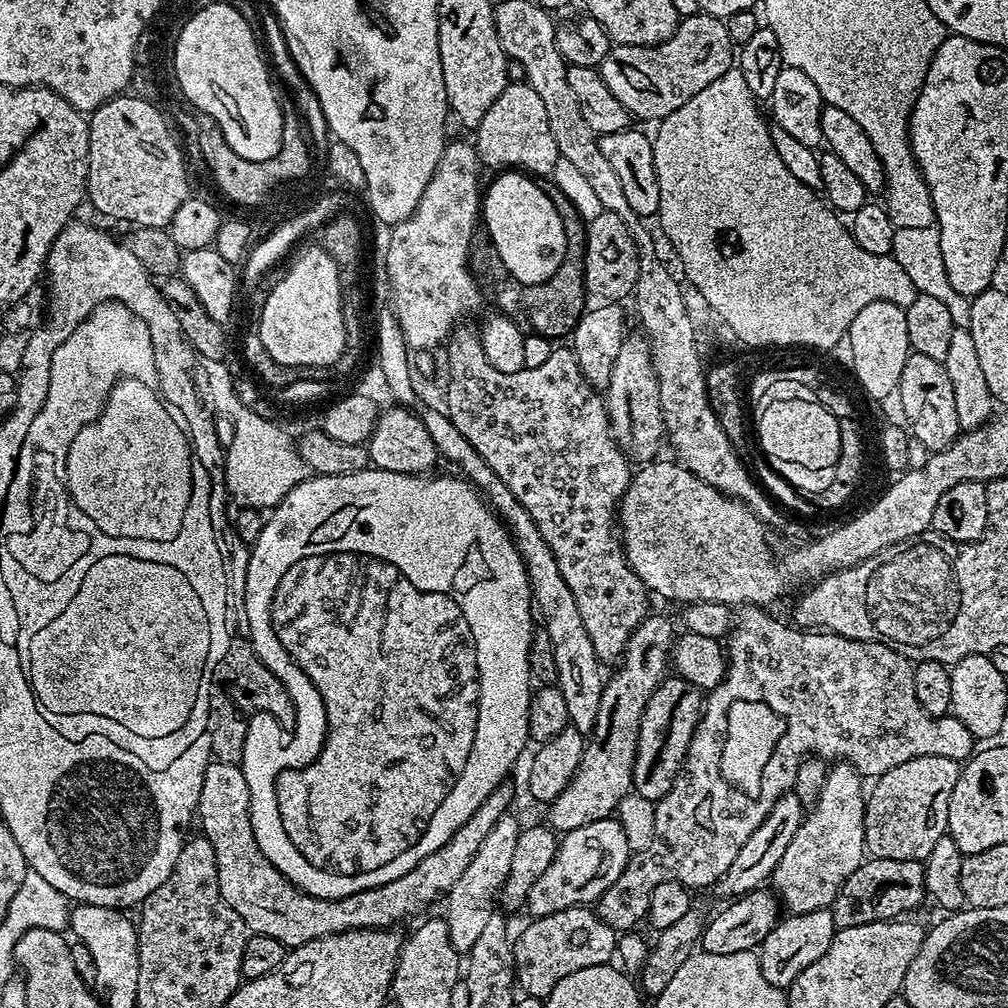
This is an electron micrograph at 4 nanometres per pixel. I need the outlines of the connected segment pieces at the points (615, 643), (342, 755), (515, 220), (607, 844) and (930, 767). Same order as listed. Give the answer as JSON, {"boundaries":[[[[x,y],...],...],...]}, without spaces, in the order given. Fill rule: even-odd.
{"boundaries":[[[[460,324],[456,328],[455,325],[448,333],[447,348],[448,389],[444,392],[445,405],[443,404],[443,407],[446,409],[448,417],[466,437],[466,442],[470,442],[470,446],[474,446],[474,450],[478,450],[478,454],[482,454],[482,458],[486,458],[486,466],[490,466],[490,470],[494,470],[494,474],[498,474],[498,478],[502,478],[506,490],[510,490],[510,494],[514,494],[514,498],[518,498],[518,502],[524,507],[526,514],[530,514],[530,518],[538,526],[538,534],[542,534],[546,546],[550,546],[550,554],[554,554],[554,562],[558,562],[558,570],[562,570],[562,578],[566,578],[566,586],[570,586],[570,594],[574,594],[574,602],[578,602],[578,614],[582,614],[582,626],[586,626],[586,634],[590,634],[590,642],[594,642],[596,657],[602,662],[619,661],[624,655],[624,649],[628,647],[628,639],[631,638],[633,630],[644,621],[645,616],[649,615],[650,593],[638,578],[638,574],[634,574],[634,570],[628,565],[628,559],[624,556],[624,545],[618,535],[618,505],[620,499],[624,497],[628,483],[632,481],[634,472],[630,467],[628,457],[625,456],[619,444],[612,439],[612,429],[608,427],[608,412],[604,409],[603,395],[597,389],[588,387],[586,378],[576,361],[576,356],[568,346],[553,347],[550,358],[546,358],[546,362],[542,362],[542,366],[524,367],[514,374],[506,374],[502,370],[490,366],[480,341],[480,333],[475,327],[472,329]]],[[[371,466],[365,468],[363,472],[346,474],[345,476],[309,475],[308,479],[301,482],[298,486],[294,486],[294,490],[290,490],[290,494],[286,494],[286,498],[282,498],[282,502],[271,509],[270,515],[264,521],[262,534],[258,534],[255,544],[251,545],[250,548],[249,569],[246,572],[245,610],[249,619],[252,648],[258,654],[258,658],[262,658],[262,662],[269,673],[275,679],[276,676],[280,679],[280,684],[288,691],[288,696],[292,699],[294,707],[300,708],[304,704],[304,676],[312,683],[313,690],[320,695],[320,704],[324,707],[324,716],[320,712],[307,712],[304,708],[298,709],[296,716],[304,724],[320,724],[324,720],[324,728],[304,728],[297,736],[292,736],[291,730],[283,728],[271,716],[271,711],[268,710],[257,712],[249,720],[248,729],[246,730],[244,759],[242,761],[242,767],[246,774],[246,786],[250,786],[250,806],[248,809],[252,815],[254,838],[258,842],[262,854],[266,854],[266,858],[270,858],[272,865],[295,888],[299,888],[301,892],[311,896],[326,898],[327,900],[341,900],[344,896],[349,896],[355,892],[361,892],[367,888],[377,888],[386,882],[402,878],[402,874],[406,874],[414,866],[418,866],[418,862],[422,862],[422,858],[426,858],[426,854],[434,854],[434,850],[438,850],[438,846],[442,846],[451,838],[454,830],[458,830],[458,826],[462,826],[462,822],[466,822],[466,818],[470,818],[470,814],[482,804],[484,799],[496,787],[505,783],[507,776],[504,775],[511,770],[512,763],[519,758],[520,751],[524,748],[524,743],[528,744],[530,740],[528,734],[528,708],[531,706],[534,685],[532,686],[532,664],[528,661],[528,651],[532,648],[534,605],[532,603],[532,587],[528,585],[528,571],[524,568],[520,551],[516,549],[516,543],[512,541],[508,529],[504,527],[500,517],[488,507],[484,497],[467,480],[459,475],[436,475],[421,474],[411,476],[410,474],[394,474],[393,472],[387,472],[381,468]]],[[[508,170],[503,173],[492,185],[487,185],[482,196],[482,224],[488,227],[488,236],[504,263],[503,271],[512,275],[517,285],[541,284],[546,282],[559,268],[566,254],[567,242],[562,230],[562,218],[554,210],[554,204],[550,202],[547,191],[535,184],[537,181],[531,175],[520,170]]],[[[608,817],[567,832],[557,843],[554,861],[531,886],[525,909],[536,919],[559,910],[591,905],[618,880],[631,857],[628,836],[619,819]]],[[[919,756],[902,766],[894,766],[882,773],[875,781],[872,793],[867,793],[864,802],[864,847],[869,857],[881,860],[918,860],[924,862],[938,840],[948,831],[948,811],[950,794],[960,777],[961,761],[937,756]]]]}

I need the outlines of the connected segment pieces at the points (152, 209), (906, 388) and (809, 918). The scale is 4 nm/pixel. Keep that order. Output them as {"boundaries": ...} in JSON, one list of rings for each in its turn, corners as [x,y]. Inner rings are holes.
{"boundaries":[[[[121,94],[91,113],[86,200],[100,216],[129,220],[138,228],[167,228],[178,206],[189,200],[188,168],[180,144],[156,107],[141,96]]],[[[917,352],[909,354],[906,358],[906,366],[902,366],[899,396],[900,408],[908,419],[907,427],[910,429],[910,436],[922,442],[929,453],[941,452],[955,442],[962,429],[955,413],[954,392],[950,386],[950,379],[947,378],[947,370],[941,361],[926,358],[926,354]]],[[[819,908],[813,912],[797,912],[780,918],[773,929],[758,947],[762,975],[774,987],[787,990],[806,970],[806,966],[814,966],[826,950],[830,950],[830,942],[837,934],[837,926],[828,908]]]]}

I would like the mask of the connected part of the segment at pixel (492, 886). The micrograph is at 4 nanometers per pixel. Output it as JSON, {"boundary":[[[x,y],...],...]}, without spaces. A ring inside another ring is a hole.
{"boundary":[[[507,812],[500,816],[498,822],[490,828],[490,833],[486,834],[481,845],[478,846],[478,851],[466,866],[465,873],[454,882],[454,886],[446,894],[447,906],[444,919],[450,933],[451,945],[458,953],[467,954],[470,951],[490,916],[496,912],[498,893],[506,875],[510,872],[515,843],[522,827],[512,815],[513,813]]]}

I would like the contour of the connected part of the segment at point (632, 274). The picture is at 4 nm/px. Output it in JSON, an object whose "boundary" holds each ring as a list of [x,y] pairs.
{"boundary":[[[601,212],[593,220],[587,221],[585,234],[585,287],[587,295],[600,302],[624,302],[631,297],[636,290],[638,282],[638,266],[640,265],[640,252],[636,249],[636,243],[632,241],[632,235],[628,232],[626,222],[618,218],[618,214]]]}

